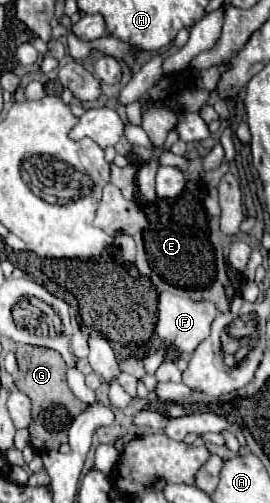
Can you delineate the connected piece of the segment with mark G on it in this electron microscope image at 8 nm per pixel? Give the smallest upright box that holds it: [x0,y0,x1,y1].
[16,345,86,453]

